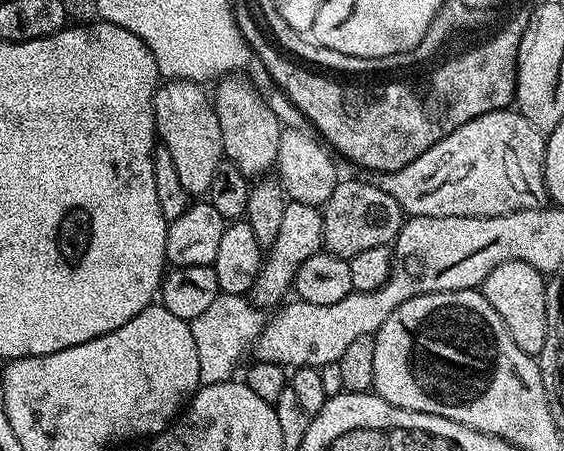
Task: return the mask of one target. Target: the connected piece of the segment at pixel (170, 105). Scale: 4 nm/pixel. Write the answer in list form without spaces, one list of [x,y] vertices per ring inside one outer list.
[[[177,79],[167,80],[165,83],[159,84],[158,90],[154,93],[154,128],[156,130],[157,140],[164,147],[168,147],[168,155],[172,155],[172,163],[176,163],[176,175],[180,178],[180,184],[184,187],[184,191],[188,191],[192,195],[209,194],[212,187],[212,175],[216,175],[216,167],[224,159],[222,152],[222,140],[220,139],[220,119],[216,119],[216,111],[214,103],[209,92],[205,93],[203,86],[197,81],[180,81]]]

